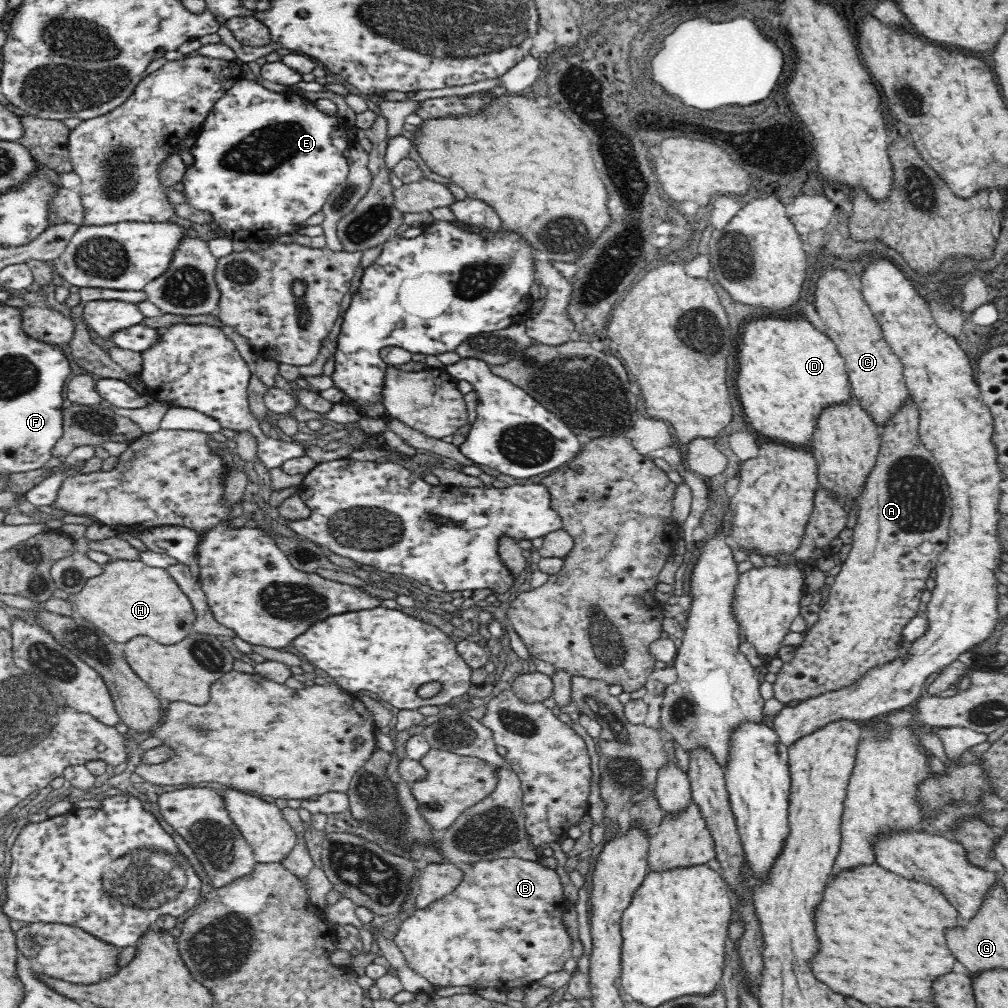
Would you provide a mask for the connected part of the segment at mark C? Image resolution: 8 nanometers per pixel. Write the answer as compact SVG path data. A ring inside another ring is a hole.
M825 266L820 270L814 286L817 288L814 290L814 309L826 326L826 334L834 341L845 360L852 396L882 429L910 399L903 364L885 341L882 329L864 301L858 284L846 271Z

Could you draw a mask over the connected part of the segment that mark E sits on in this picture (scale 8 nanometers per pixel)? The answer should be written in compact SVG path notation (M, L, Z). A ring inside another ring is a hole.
M242 79L235 82L215 103L208 112L208 116L201 124L201 128L195 133L196 143L191 147L191 154L194 157L194 164L186 167L182 184L184 184L184 197L188 200L190 206L212 215L212 221L216 226L222 228L222 235L230 239L252 241L271 242L281 234L291 234L299 230L303 226L305 220L312 215L322 211L324 204L328 201L328 196L332 191L340 186L348 174L350 174L350 165L344 157L344 150L349 149L354 144L354 140L348 137L348 132L353 130L348 122L336 116L326 116L320 110L304 102L305 98L300 98L300 94L278 94L278 92L270 91L256 81Z

